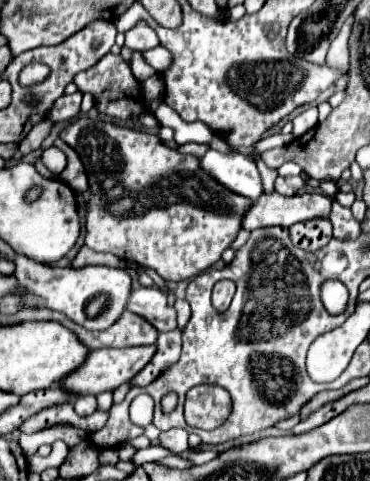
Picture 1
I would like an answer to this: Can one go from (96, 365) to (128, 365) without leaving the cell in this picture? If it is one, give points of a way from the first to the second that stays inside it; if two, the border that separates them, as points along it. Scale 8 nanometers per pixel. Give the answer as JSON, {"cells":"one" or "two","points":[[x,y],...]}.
{"cells":"one","points":[[111,369]]}

